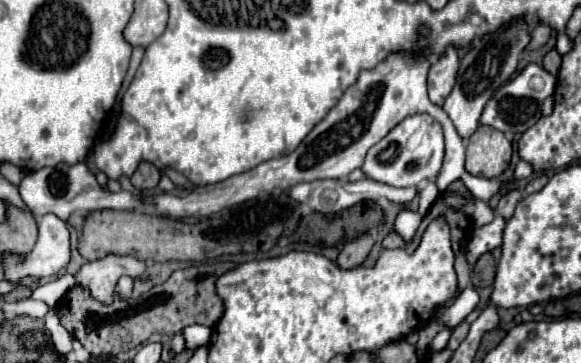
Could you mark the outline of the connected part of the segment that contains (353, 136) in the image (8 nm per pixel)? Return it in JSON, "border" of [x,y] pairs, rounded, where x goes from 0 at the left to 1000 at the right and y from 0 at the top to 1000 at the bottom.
{"border":[[[676,146],[659,174],[652,174],[639,196],[621,196],[618,223],[601,240],[583,284],[563,311],[563,322],[542,344],[542,355],[525,377],[525,388],[497,427],[456,444],[442,455],[432,471],[422,471],[415,482],[394,488],[391,499],[336,515],[318,543],[301,543],[291,532],[253,543],[260,559],[267,559],[274,592],[294,592],[294,598],[343,598],[343,592],[363,592],[370,581],[380,581],[387,570],[439,548],[446,532],[466,532],[473,521],[494,521],[508,504],[522,499],[546,499],[546,493],[590,493],[608,466],[618,466],[625,455],[625,438],[632,416],[652,394],[680,344],[687,344],[697,322],[714,311],[738,311],[749,322],[762,355],[766,355],[766,433],[762,433],[762,466],[756,471],[756,488],[749,493],[749,510],[756,526],[766,526],[773,504],[783,493],[800,499],[804,521],[828,554],[842,554],[859,521],[862,499],[855,493],[831,493],[814,488],[800,471],[800,399],[793,377],[787,372],[776,328],[769,311],[745,289],[735,267],[735,196],[738,196],[738,163],[721,146]]]}

